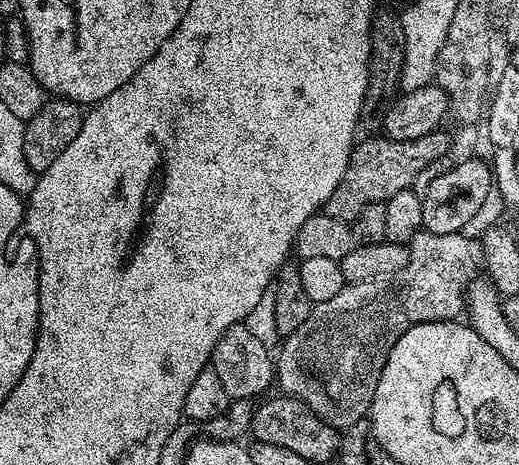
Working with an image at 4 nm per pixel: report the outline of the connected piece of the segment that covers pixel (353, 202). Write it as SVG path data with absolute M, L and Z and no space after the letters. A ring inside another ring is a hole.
M441 129L414 141L394 141L387 137L361 138L353 146L346 173L342 173L342 181L338 181L338 189L334 189L334 193L330 193L330 201L324 203L323 214L351 224L358 217L358 213L366 209L366 205L385 204L390 197L394 197L394 193L409 190L423 169L432 161L437 161L451 152L452 139L446 131Z

